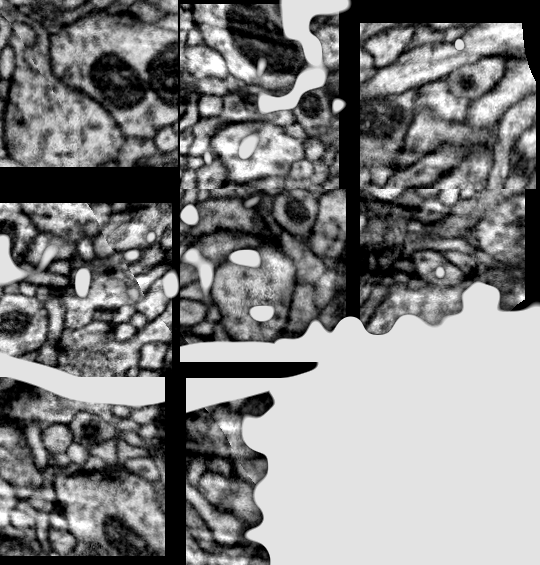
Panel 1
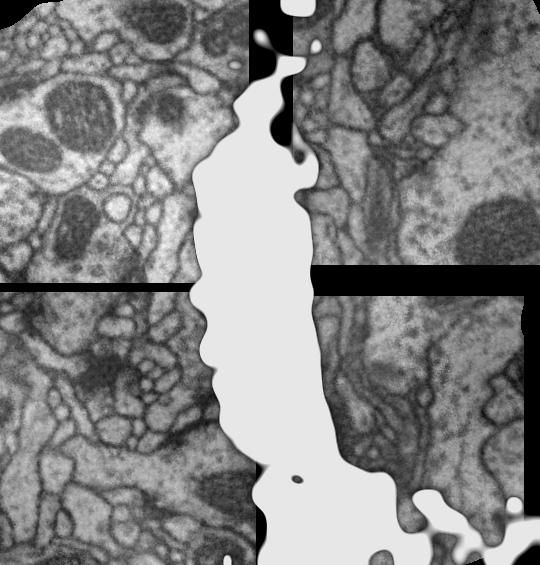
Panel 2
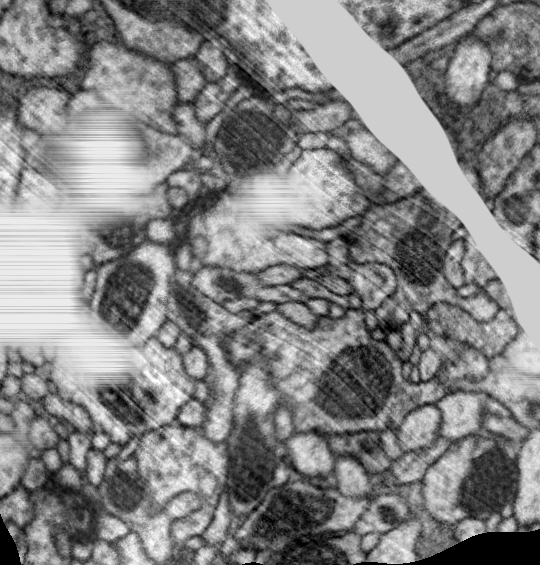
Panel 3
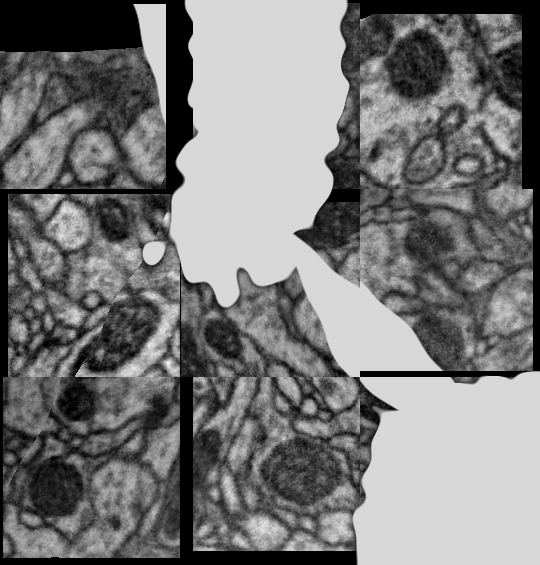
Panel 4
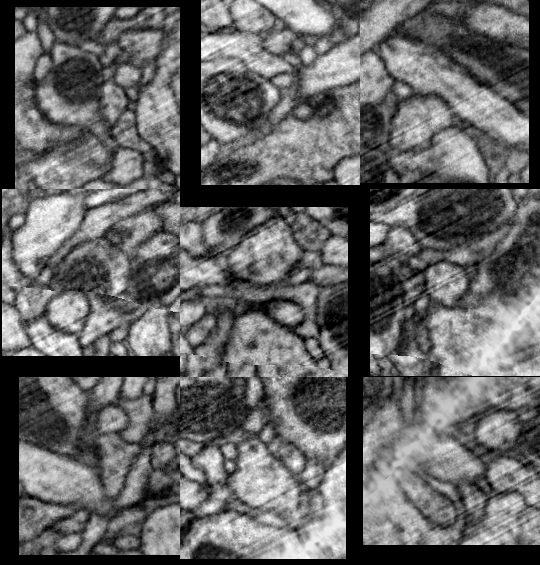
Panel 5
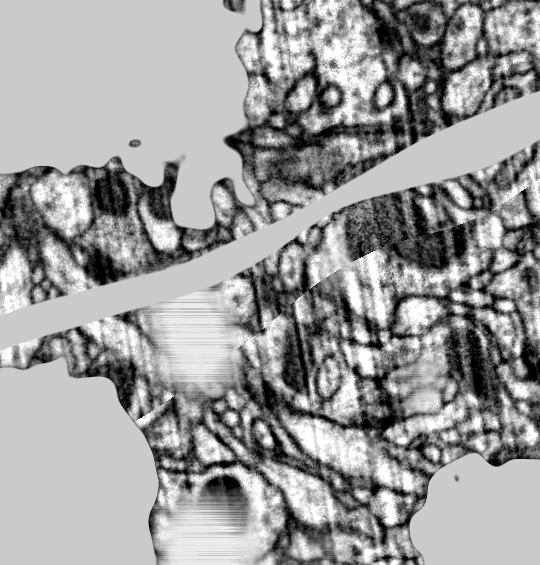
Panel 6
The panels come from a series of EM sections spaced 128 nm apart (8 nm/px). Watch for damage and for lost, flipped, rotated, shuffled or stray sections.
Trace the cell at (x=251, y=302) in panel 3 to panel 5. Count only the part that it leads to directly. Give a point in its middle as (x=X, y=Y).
(x=188, y=236)

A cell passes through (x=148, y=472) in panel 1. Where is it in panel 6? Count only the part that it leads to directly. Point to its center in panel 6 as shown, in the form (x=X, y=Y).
(x=525, y=281)

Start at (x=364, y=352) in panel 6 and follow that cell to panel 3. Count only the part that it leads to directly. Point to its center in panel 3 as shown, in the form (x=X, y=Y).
(x=278, y=274)

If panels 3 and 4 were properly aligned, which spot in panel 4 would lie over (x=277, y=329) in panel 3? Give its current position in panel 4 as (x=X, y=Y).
(x=254, y=387)

